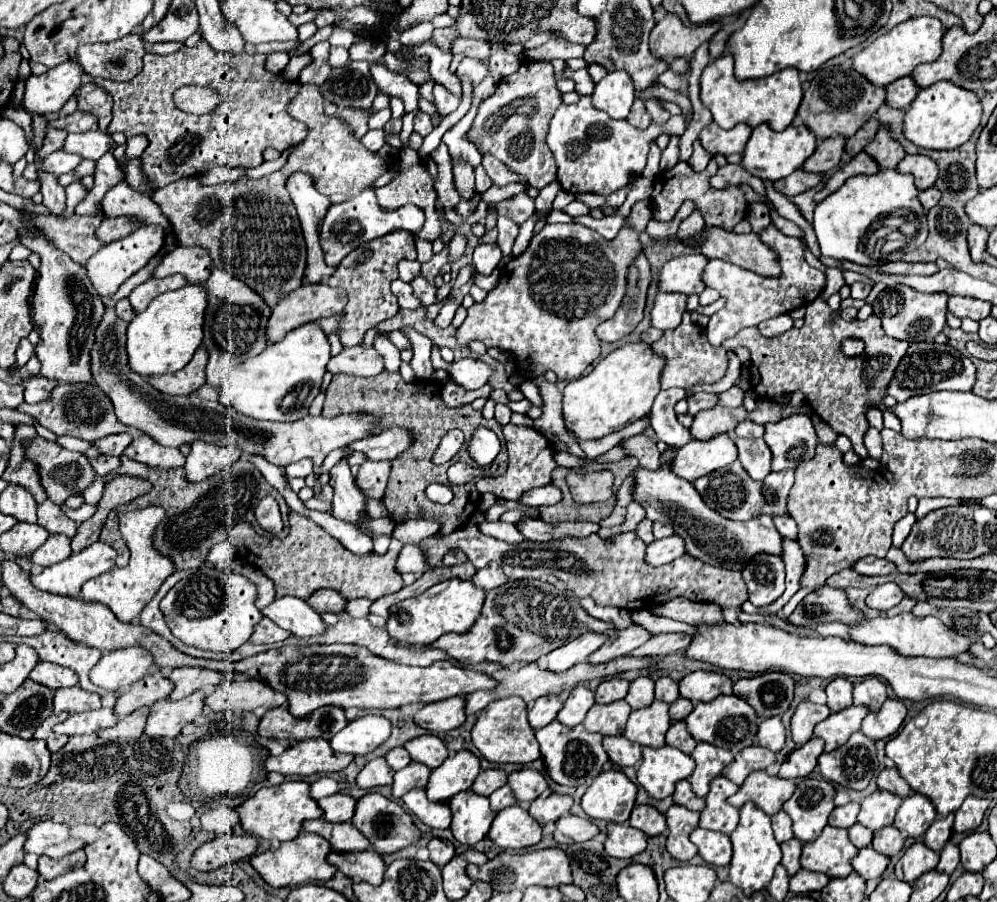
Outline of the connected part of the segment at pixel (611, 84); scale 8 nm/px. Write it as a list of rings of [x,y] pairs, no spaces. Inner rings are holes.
[[[625,71],[607,73],[591,95],[593,107],[605,111],[611,119],[627,119],[629,109],[635,101],[635,87]]]

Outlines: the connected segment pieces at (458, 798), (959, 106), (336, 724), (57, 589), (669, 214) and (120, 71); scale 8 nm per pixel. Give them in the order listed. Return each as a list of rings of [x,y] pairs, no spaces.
[[[463,791],[455,795],[451,801],[453,837],[463,845],[479,843],[487,833],[495,819],[495,811],[489,807],[489,799],[481,797],[473,791]]]
[[[939,81],[927,89],[921,89],[915,101],[905,111],[903,135],[923,149],[955,149],[961,147],[977,129],[981,119],[981,103],[973,91],[961,89],[949,81]]]
[[[281,705],[277,709],[269,709],[257,727],[257,733],[261,737],[279,737],[279,739],[311,739],[311,737],[323,737],[331,739],[335,733],[339,733],[347,725],[345,711],[339,707],[319,707],[311,715],[297,719],[291,717],[287,705]]]
[[[97,541],[81,553],[71,553],[63,563],[43,569],[39,575],[31,577],[31,583],[39,591],[63,597],[79,597],[87,579],[93,579],[111,567],[115,567],[115,549]]]
[[[711,159],[709,165],[707,165],[707,169],[701,171],[701,173],[695,173],[689,167],[689,163],[683,163],[683,161],[677,163],[673,169],[661,171],[655,177],[655,181],[653,181],[653,191],[651,191],[651,209],[653,209],[653,215],[651,215],[651,219],[655,219],[655,221],[671,221],[675,217],[675,213],[679,211],[679,207],[685,201],[693,201],[695,209],[701,211],[707,229],[721,227],[725,231],[731,231],[741,219],[745,219],[747,201],[745,201],[745,195],[743,195],[743,191],[739,187],[727,187],[723,191],[713,189],[709,185],[709,179],[711,179],[711,175],[715,175],[715,171],[717,171],[715,159]]]
[[[131,33],[123,39],[109,43],[83,45],[77,51],[77,63],[83,73],[93,79],[129,81],[143,67],[145,45],[139,33]]]

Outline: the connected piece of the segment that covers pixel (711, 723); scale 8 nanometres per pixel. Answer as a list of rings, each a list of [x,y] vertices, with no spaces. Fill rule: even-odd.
[[[721,695],[709,703],[699,703],[691,711],[691,715],[685,719],[689,733],[693,735],[695,741],[707,741],[715,747],[723,747],[731,753],[741,751],[743,747],[749,747],[755,743],[757,737],[757,727],[759,727],[759,717],[755,709],[743,701],[737,695]]]

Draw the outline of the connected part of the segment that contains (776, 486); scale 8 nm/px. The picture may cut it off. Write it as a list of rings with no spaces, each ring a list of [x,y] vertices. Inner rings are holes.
[[[733,461],[731,465],[713,471],[701,479],[695,481],[695,489],[703,497],[705,503],[751,503],[751,517],[755,515],[787,515],[787,495],[793,487],[793,469],[781,471],[781,473],[769,473],[765,481],[753,481],[741,467],[739,461]]]

